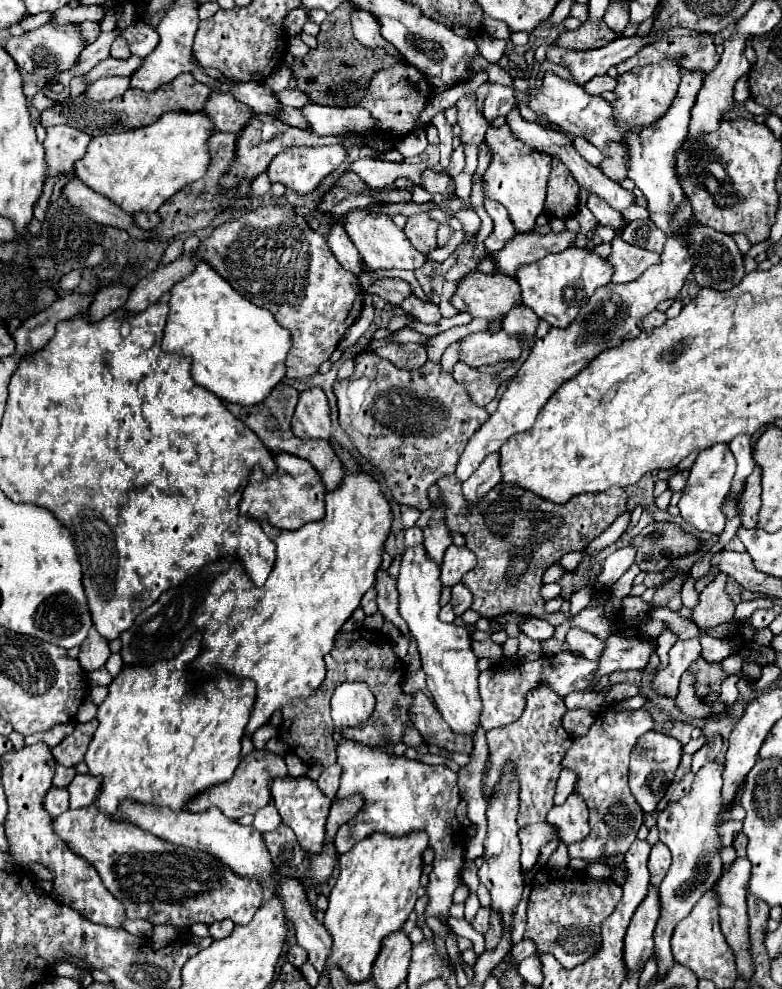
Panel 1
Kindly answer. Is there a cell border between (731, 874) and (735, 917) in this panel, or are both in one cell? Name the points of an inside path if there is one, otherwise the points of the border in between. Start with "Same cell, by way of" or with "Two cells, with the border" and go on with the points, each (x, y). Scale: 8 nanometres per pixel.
Same cell, by way of (732, 896)

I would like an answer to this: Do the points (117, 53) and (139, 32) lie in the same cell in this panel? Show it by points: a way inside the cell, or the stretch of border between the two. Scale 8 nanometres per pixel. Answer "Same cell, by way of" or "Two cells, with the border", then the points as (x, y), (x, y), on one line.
Two cells, with the border (119, 36), (123, 37), (127, 41), (128, 47), (130, 48), (132, 55)

